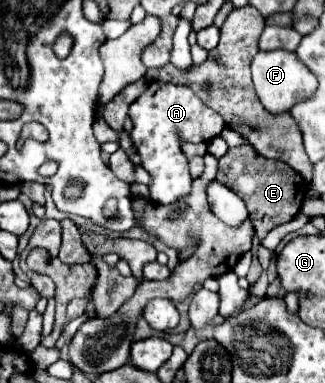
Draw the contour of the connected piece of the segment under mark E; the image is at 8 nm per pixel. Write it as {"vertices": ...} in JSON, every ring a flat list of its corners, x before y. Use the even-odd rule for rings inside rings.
{"vertices":[[241,144,237,148,229,148,225,156,219,158,219,182,227,182,237,196,241,196,247,204,249,218,253,222,255,234,259,240,267,236,275,226,289,222,301,208,301,202,307,194,307,184,299,172,279,160,261,158,261,154,251,144]]}

